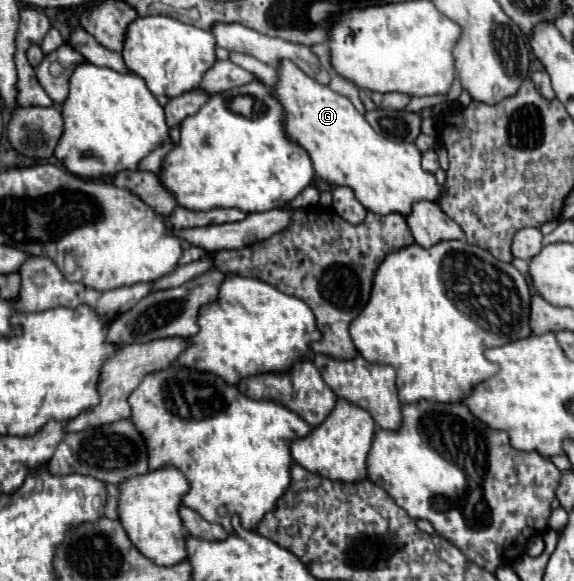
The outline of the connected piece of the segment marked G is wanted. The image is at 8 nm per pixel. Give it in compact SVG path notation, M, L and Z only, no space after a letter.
M284 61L278 69L280 79L274 87L276 97L282 101L286 109L286 131L292 141L302 145L314 163L314 171L320 179L332 183L332 185L346 185L356 193L356 199L372 213L388 215L388 213L400 213L410 215L414 203L418 201L438 201L442 197L442 185L436 181L434 173L428 173L420 165L422 153L414 143L394 143L376 133L370 123L364 119L362 113L342 95L334 93L328 85L320 85L312 77L308 77L304 71L300 71L292 61Z

